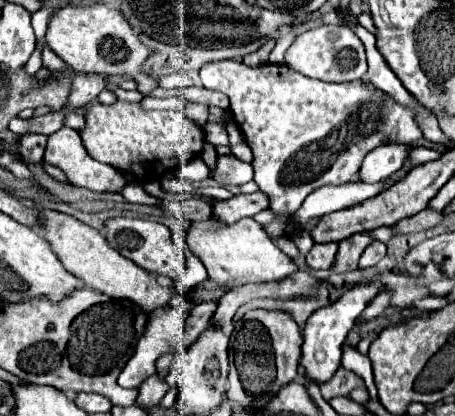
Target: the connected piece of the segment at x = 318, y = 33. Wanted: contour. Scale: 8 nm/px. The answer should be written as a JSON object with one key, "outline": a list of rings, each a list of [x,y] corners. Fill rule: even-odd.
{"outline":[[[316,26],[298,34],[284,54],[284,64],[294,72],[322,82],[352,82],[362,78],[368,70],[364,44],[346,26]]]}

